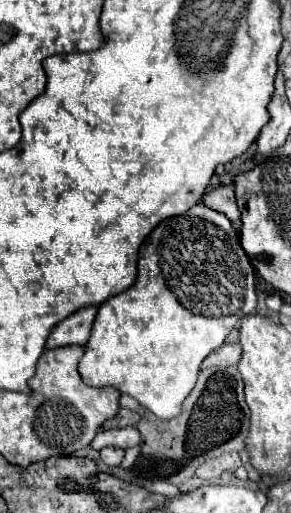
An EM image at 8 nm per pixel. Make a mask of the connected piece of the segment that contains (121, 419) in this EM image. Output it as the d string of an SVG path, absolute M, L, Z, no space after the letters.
M122 408L112 420L108 420L102 428L108 430L108 428L122 428L122 426L136 426L140 422L140 414L138 412L132 412L132 410L126 410Z

